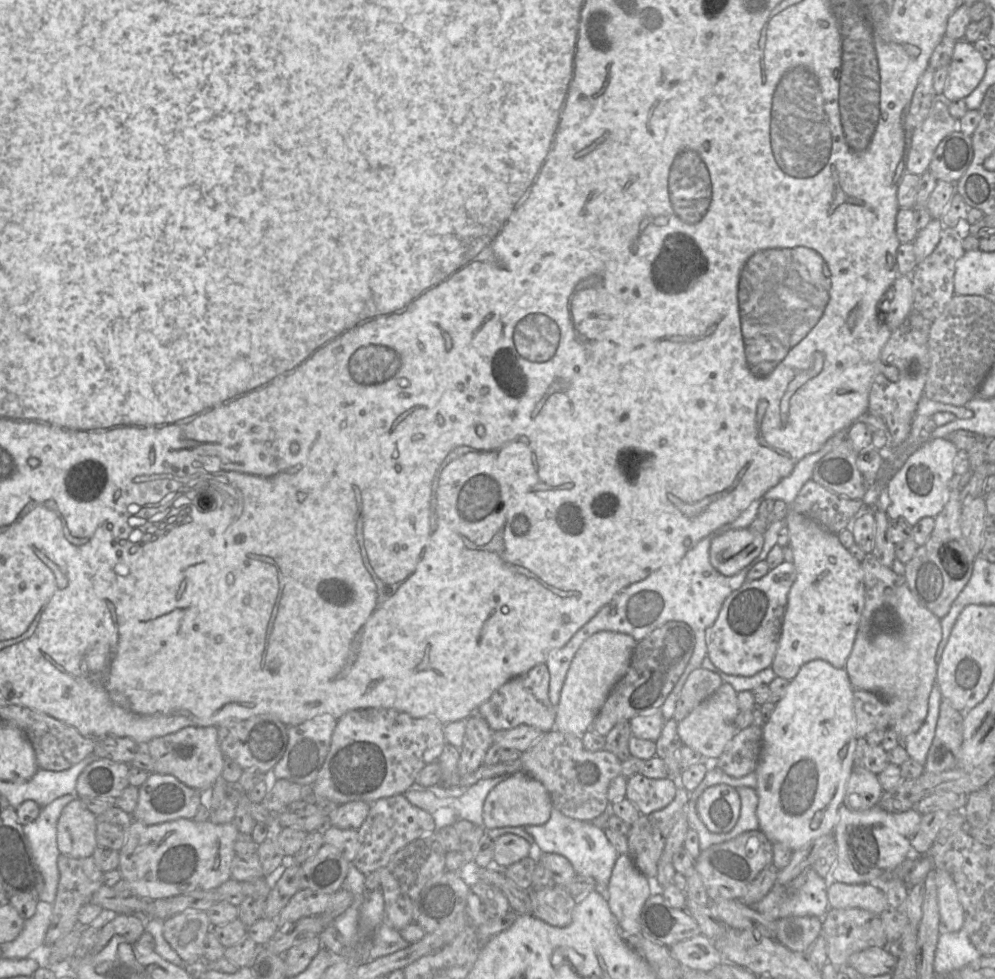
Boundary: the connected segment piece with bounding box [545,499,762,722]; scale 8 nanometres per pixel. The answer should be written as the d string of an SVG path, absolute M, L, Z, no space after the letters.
M754 500L733 521L721 526L699 541L679 562L663 566L645 579L635 582L615 593L565 645L552 650L545 662L550 674L549 699L551 704L554 707L558 705L561 690L572 659L582 643L593 634L600 631L620 632L631 636L638 642L667 622L681 621L687 623L694 631L696 644L683 674L660 708L665 722L673 718L680 692L689 674L695 669L702 667L702 661L707 655L706 629L711 627L716 621L726 598L742 586L746 581L748 572L757 564L748 564L738 573L732 576L725 576L717 572L710 563L709 549L711 541L716 536L728 530L747 528L756 517L761 500Z

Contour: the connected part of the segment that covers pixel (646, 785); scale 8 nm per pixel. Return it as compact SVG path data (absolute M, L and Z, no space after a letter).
M635 774L627 779L626 799L641 815L649 815L667 807L675 798L676 787L672 779L648 779Z

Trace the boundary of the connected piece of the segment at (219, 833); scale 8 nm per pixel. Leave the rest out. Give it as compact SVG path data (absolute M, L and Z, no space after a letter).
M177 819L145 825L134 820L119 851L118 870L133 895L144 899L157 900L212 891L231 879L231 863L236 855L234 844L238 834L232 822L214 824Z

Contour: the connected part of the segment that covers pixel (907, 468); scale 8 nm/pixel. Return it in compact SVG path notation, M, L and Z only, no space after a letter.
M931 438L912 453L903 466L888 480L886 489L889 506L886 514L890 521L902 519L914 526L923 517L936 517L948 501L950 480L954 473L954 458L958 452L948 438Z

